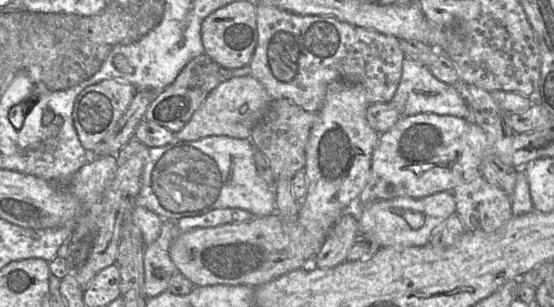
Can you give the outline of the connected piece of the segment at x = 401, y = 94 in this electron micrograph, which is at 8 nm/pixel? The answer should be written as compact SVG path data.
M408 57L403 60L401 79L390 102L396 107L401 117L420 113L470 117L470 108L456 85L438 80L425 65Z

